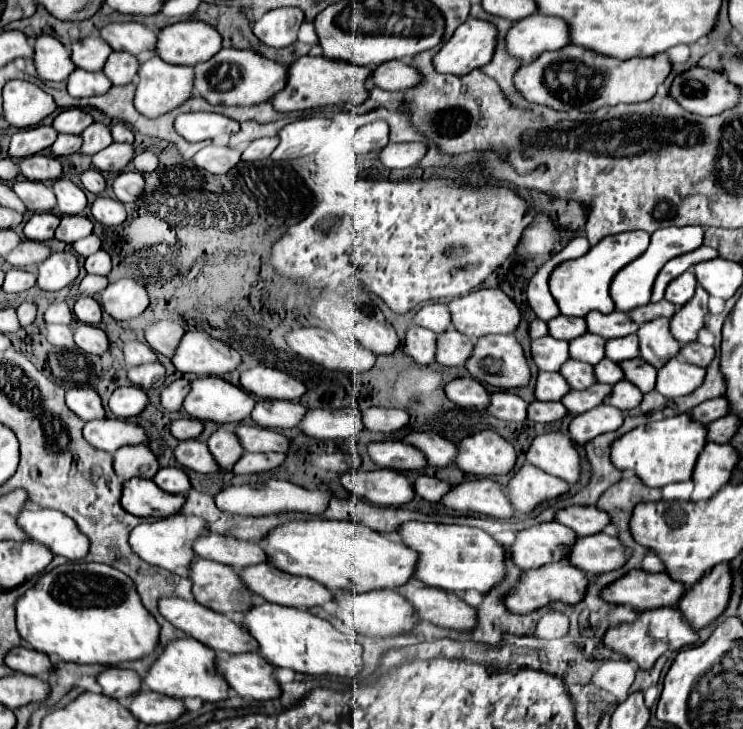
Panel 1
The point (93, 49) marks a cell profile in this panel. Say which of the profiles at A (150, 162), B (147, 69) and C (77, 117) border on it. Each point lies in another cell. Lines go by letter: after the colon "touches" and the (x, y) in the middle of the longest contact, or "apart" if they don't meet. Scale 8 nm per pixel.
A: apart
B: apart
C: apart

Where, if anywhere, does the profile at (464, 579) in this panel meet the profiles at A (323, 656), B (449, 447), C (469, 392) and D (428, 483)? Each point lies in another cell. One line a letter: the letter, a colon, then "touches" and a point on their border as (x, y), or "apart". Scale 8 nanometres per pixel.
A: apart
B: apart
C: apart
D: apart

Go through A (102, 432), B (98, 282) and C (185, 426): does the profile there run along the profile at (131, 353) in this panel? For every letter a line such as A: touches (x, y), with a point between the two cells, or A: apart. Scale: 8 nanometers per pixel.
A: apart
B: apart
C: apart

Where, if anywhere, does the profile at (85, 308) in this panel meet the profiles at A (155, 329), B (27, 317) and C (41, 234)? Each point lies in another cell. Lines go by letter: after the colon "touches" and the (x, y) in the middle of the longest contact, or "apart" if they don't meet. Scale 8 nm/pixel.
A: apart
B: apart
C: apart

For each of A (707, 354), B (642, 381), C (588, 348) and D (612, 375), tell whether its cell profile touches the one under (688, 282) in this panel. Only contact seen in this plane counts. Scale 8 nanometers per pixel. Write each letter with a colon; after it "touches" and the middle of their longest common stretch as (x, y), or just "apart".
A: apart
B: apart
C: apart
D: apart

